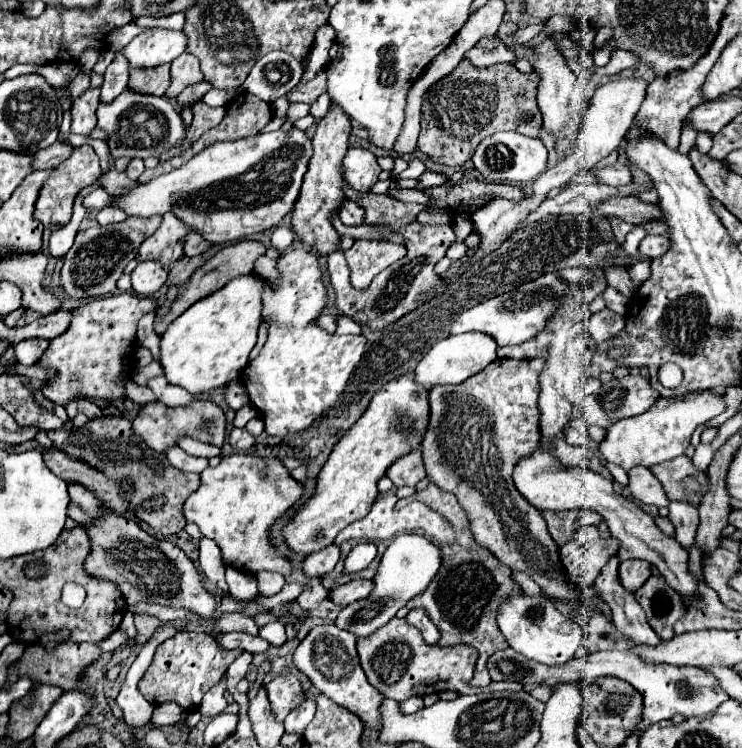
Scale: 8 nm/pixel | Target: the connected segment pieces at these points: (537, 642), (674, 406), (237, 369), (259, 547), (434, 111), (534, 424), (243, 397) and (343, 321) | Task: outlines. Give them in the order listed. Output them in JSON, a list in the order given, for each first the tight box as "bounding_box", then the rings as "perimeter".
[{"bounding_box":[498,591,584,665],"perimeter":[[[524,591],[512,593],[498,609],[498,627],[508,645],[528,659],[536,659],[544,665],[562,665],[574,657],[576,649],[584,641],[584,631],[570,619],[566,619],[550,599],[542,595],[526,595]]]},{"bounding_box":[600,391,726,469],"perimeter":[[[694,391],[678,397],[658,397],[656,403],[642,415],[616,421],[608,427],[604,441],[600,443],[600,455],[608,463],[616,463],[622,469],[632,469],[636,465],[648,467],[672,457],[678,457],[690,445],[690,437],[698,425],[708,423],[716,415],[726,411],[724,395],[714,395],[710,391]]]},{"bounding_box":[158,275,262,395],"perimeter":[[[254,275],[236,277],[172,321],[160,337],[158,357],[168,383],[180,385],[188,393],[198,395],[238,379],[248,363],[252,347],[256,345],[256,333],[262,319],[260,295],[262,281]]]},{"bounding_box":[184,453,304,577],"perimeter":[[[232,453],[222,457],[218,467],[202,471],[202,483],[192,497],[186,499],[184,515],[186,521],[196,523],[200,533],[220,547],[226,565],[248,573],[266,569],[288,577],[292,565],[272,549],[268,529],[302,497],[302,493],[304,487],[288,475],[288,469],[280,463],[280,459]]]},{"bounding_box":[418,61,542,167],"perimeter":[[[460,61],[452,73],[434,83],[424,95],[418,149],[434,163],[458,167],[492,133],[518,131],[526,137],[538,137],[542,127],[542,113],[536,105],[538,81],[540,77],[524,75],[512,63],[474,67],[470,61]]]},{"bounding_box":[424,359,602,605],"perimeter":[[[496,359],[486,369],[468,377],[460,385],[438,385],[428,393],[430,401],[430,419],[424,435],[424,461],[432,465],[428,469],[430,481],[440,489],[450,491],[458,497],[462,509],[468,515],[470,531],[474,541],[486,547],[496,559],[500,559],[510,569],[526,571],[550,597],[560,601],[572,601],[572,597],[584,597],[592,605],[600,605],[602,599],[594,589],[576,589],[568,585],[564,569],[558,557],[558,545],[552,541],[546,531],[544,517],[534,509],[514,487],[512,469],[522,459],[528,457],[540,441],[540,411],[538,411],[538,375],[544,361],[538,359]]]},{"bounding_box":[224,381,250,411],"perimeter":[[[232,381],[232,383],[226,387],[226,391],[224,391],[224,401],[226,401],[226,405],[228,405],[232,411],[238,411],[240,407],[248,405],[248,403],[250,403],[250,397],[248,397],[248,393],[246,393],[246,389],[244,389],[244,383],[242,383],[242,381]]]},{"bounding_box":[336,315,362,335],"perimeter":[[[340,315],[338,317],[338,329],[336,329],[336,333],[338,335],[358,335],[362,331],[360,331],[360,325],[356,325],[352,319]]]}]

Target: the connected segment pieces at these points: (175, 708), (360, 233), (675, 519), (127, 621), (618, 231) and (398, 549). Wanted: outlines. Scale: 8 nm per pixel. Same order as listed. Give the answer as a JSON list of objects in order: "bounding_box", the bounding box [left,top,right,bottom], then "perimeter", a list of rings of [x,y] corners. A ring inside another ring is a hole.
[{"bounding_box":[151,702,187,727],"perimeter":[[[165,702],[154,708],[151,722],[156,727],[171,726],[186,719],[187,715],[187,710],[181,708],[178,704]]]},{"bounding_box":[332,214,380,239],"perimeter":[[[335,214],[332,217],[332,225],[334,225],[334,229],[340,233],[341,236],[348,235],[353,237],[354,239],[378,239],[380,238],[376,228],[371,225],[360,225],[356,227],[349,227],[344,225],[342,221],[340,221],[338,214]]]},{"bounding_box":[668,501,698,549],"perimeter":[[[670,501],[668,505],[668,519],[676,527],[674,539],[688,549],[694,543],[696,529],[698,529],[698,507],[688,501]]]},{"bounding_box":[119,606,137,639],"perimeter":[[[128,606],[126,609],[126,613],[124,613],[124,617],[120,623],[119,629],[124,631],[130,639],[136,638],[137,630],[134,625],[134,615],[132,613],[132,607]]]},{"bounding_box":[606,217,632,243],"perimeter":[[[606,217],[612,225],[612,231],[614,231],[614,237],[616,237],[616,243],[624,243],[624,237],[626,233],[632,229],[632,225],[628,225],[626,221],[622,221],[620,217]]]},{"bounding_box":[336,533,442,637],"perimeter":[[[412,533],[396,535],[380,559],[378,573],[372,579],[374,583],[372,593],[368,595],[368,599],[360,599],[360,601],[354,601],[352,605],[346,605],[340,611],[336,625],[344,631],[354,633],[356,637],[372,635],[378,627],[394,619],[398,609],[402,609],[412,597],[416,597],[428,587],[428,583],[436,577],[440,563],[442,563],[440,549],[424,535],[412,535]]]}]

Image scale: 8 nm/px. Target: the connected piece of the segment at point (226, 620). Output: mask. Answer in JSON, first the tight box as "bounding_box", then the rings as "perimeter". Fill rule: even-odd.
{"bounding_box":[216,613,258,635],"perimeter":[[[242,613],[222,615],[216,623],[218,623],[220,631],[244,631],[244,633],[250,633],[250,635],[258,635],[256,621],[248,615],[242,615]]]}

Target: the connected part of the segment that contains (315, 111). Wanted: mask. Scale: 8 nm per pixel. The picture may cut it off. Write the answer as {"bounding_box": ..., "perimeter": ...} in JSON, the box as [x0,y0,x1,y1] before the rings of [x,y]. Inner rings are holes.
{"bounding_box":[310,92,330,119],"perimeter":[[[325,92],[310,105],[310,115],[312,115],[314,119],[320,119],[320,115],[328,113],[328,107],[330,107],[330,97],[328,97],[328,93]]]}

